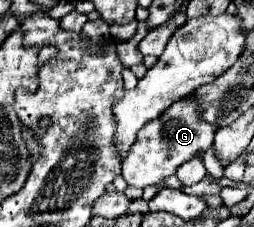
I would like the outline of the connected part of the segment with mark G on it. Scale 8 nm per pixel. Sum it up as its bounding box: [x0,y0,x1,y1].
[122,97,216,189]

